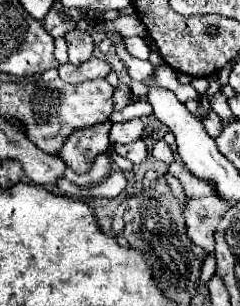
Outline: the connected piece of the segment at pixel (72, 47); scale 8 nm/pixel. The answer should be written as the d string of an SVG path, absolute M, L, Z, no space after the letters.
M73 29L65 33L65 41L69 45L69 63L83 63L93 57L93 39L89 33Z

